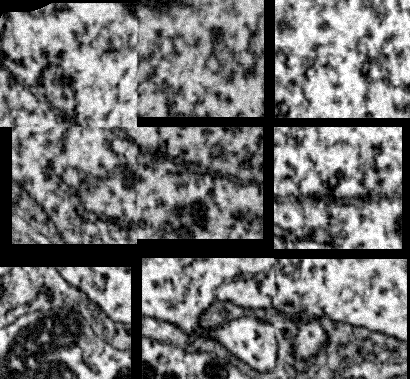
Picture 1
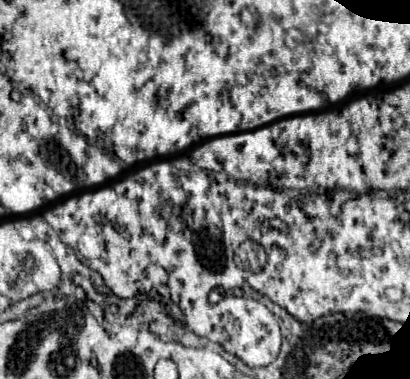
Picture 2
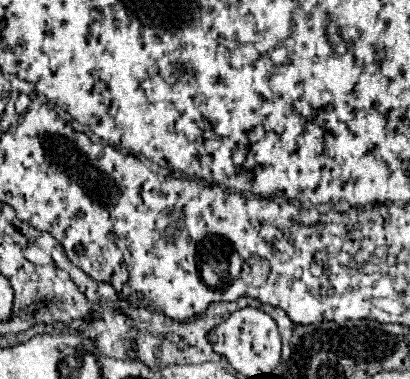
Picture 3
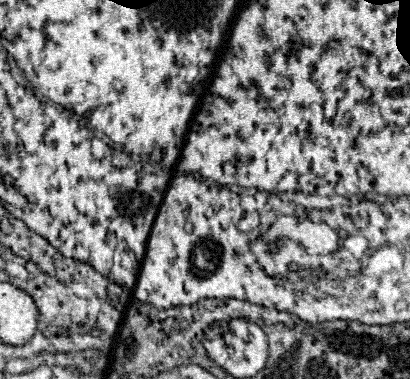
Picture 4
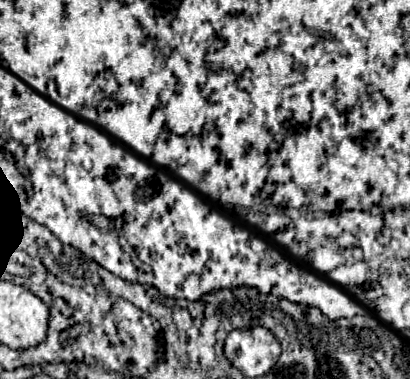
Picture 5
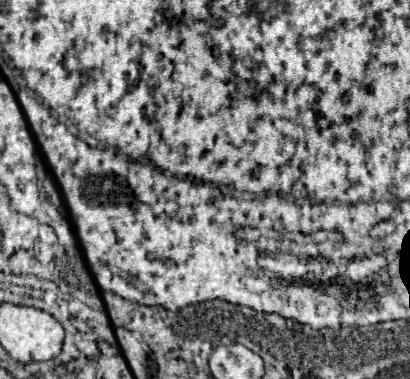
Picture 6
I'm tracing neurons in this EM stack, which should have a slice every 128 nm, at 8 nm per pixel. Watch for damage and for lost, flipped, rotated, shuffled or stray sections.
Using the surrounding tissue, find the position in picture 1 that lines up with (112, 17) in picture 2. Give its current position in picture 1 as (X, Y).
(109, 15)

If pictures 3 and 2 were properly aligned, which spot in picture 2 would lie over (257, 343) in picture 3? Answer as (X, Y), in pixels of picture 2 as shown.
(254, 336)

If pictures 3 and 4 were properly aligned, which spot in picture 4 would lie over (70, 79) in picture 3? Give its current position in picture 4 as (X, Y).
(84, 85)

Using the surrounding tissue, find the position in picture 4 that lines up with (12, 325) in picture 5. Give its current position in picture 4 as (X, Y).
(16, 337)

